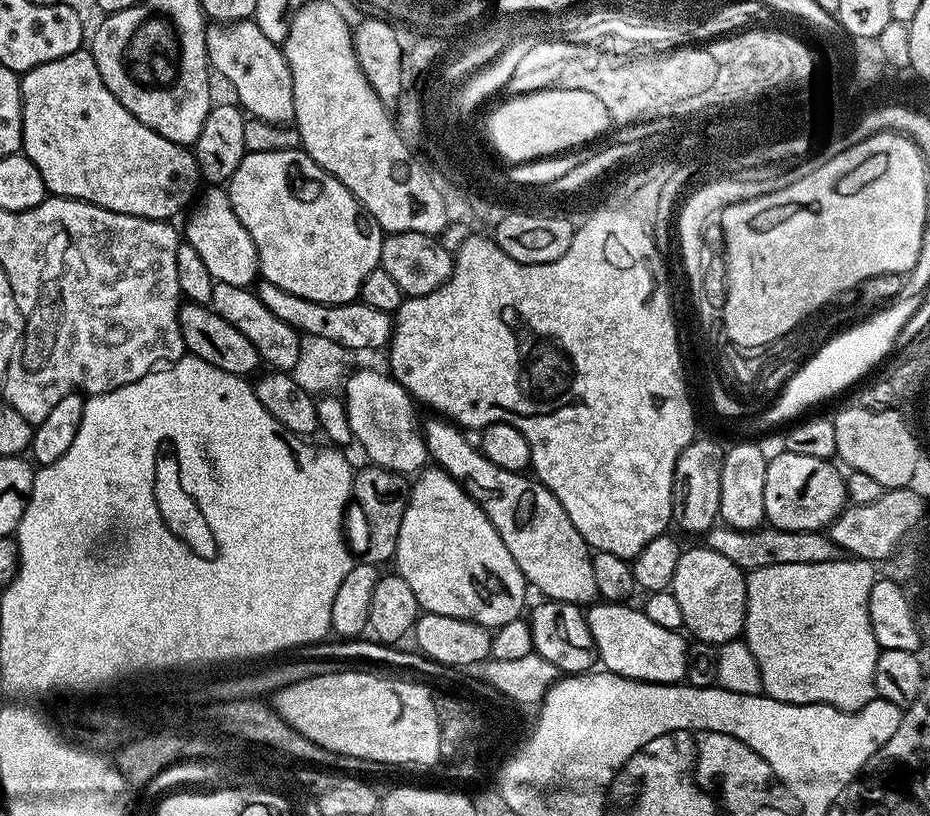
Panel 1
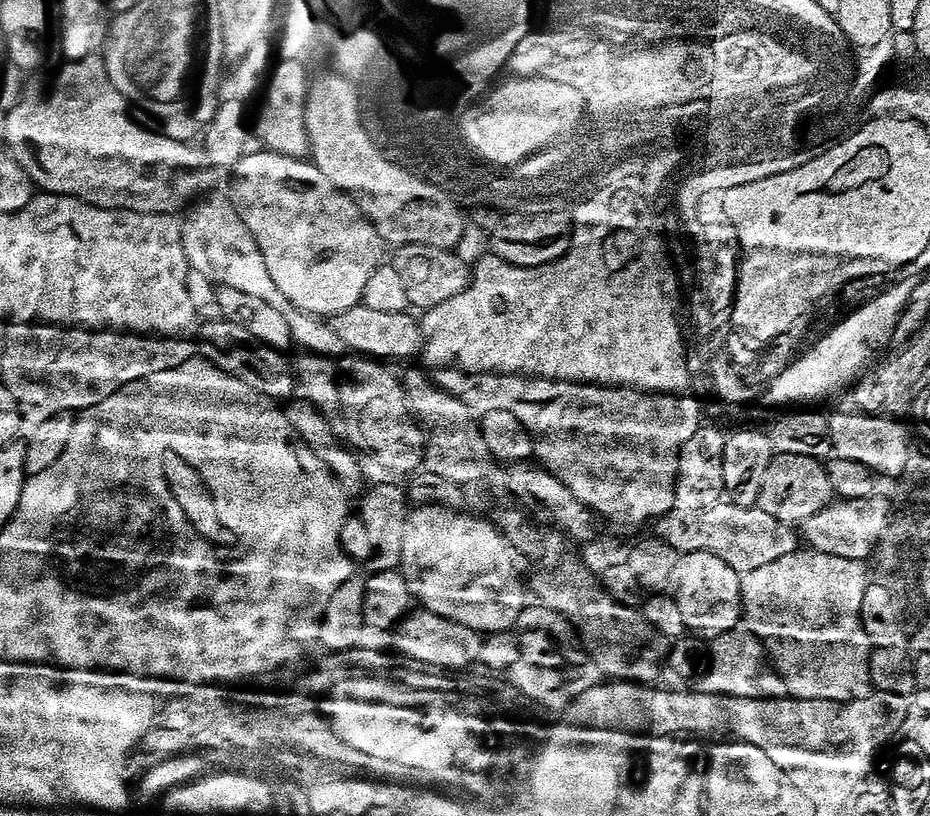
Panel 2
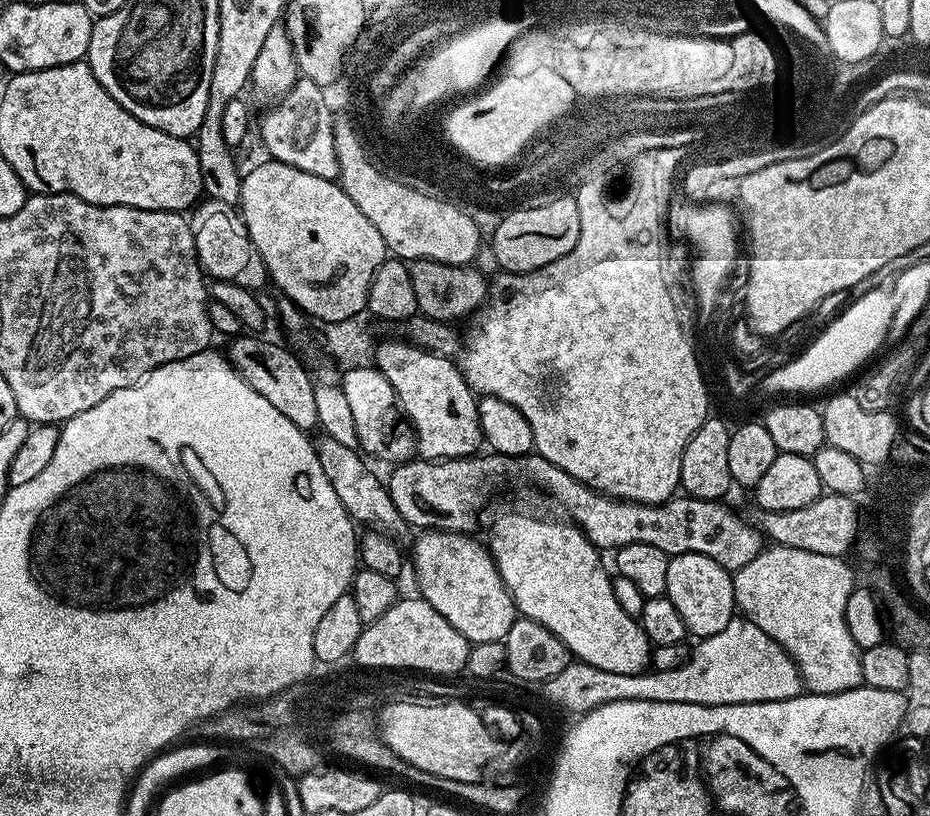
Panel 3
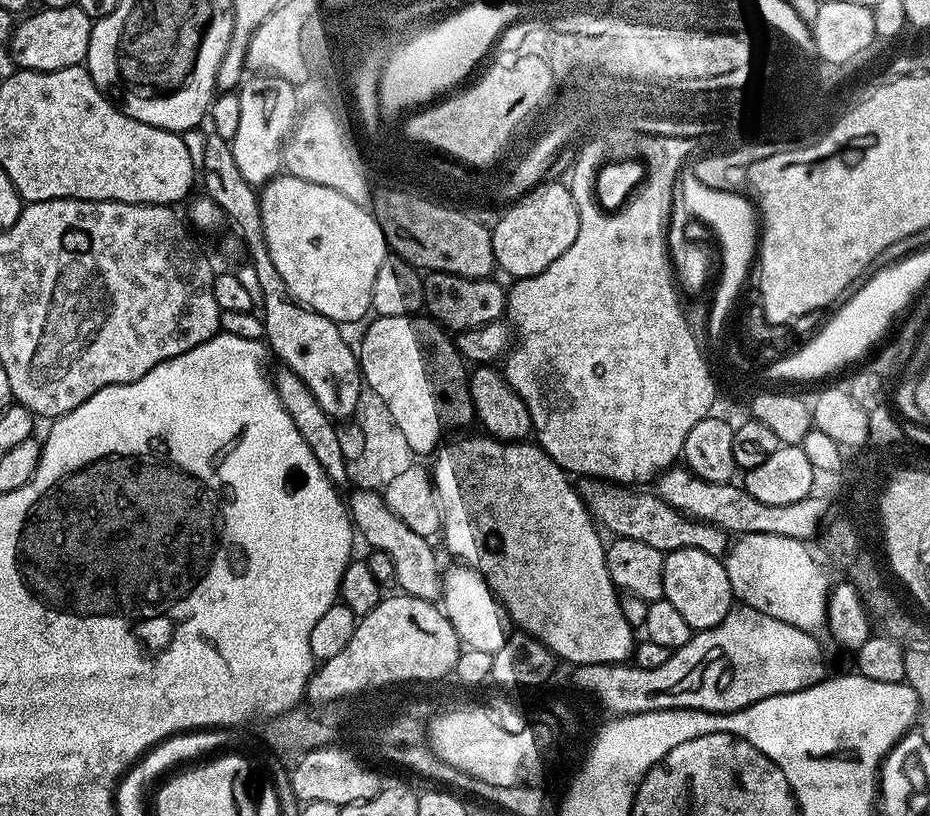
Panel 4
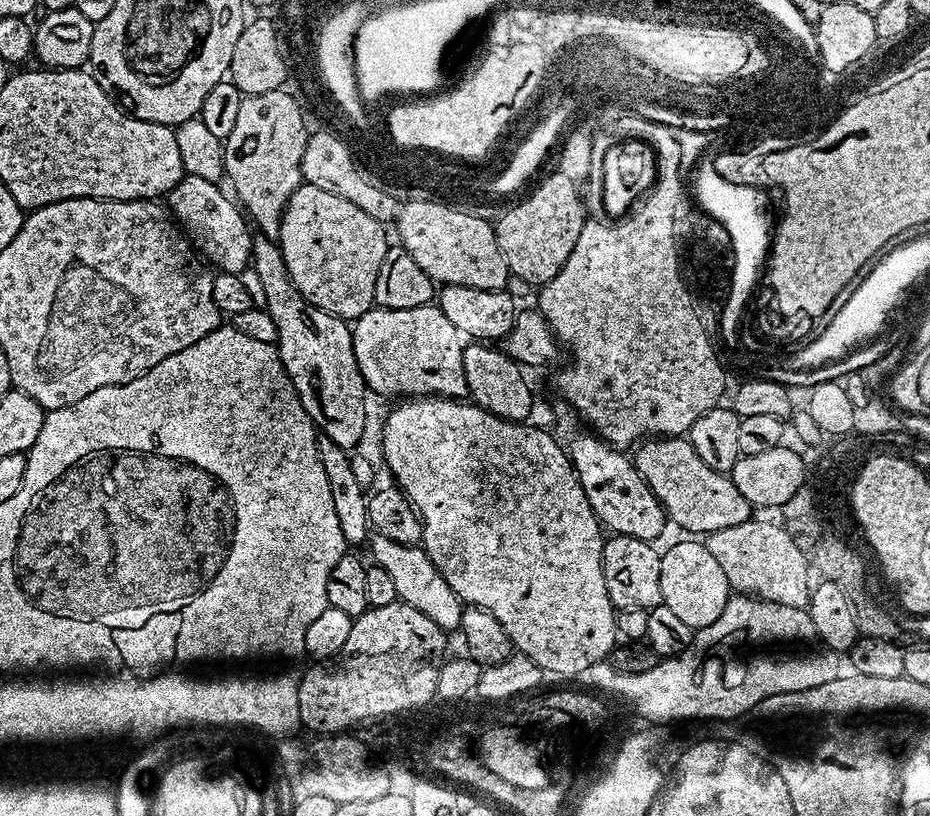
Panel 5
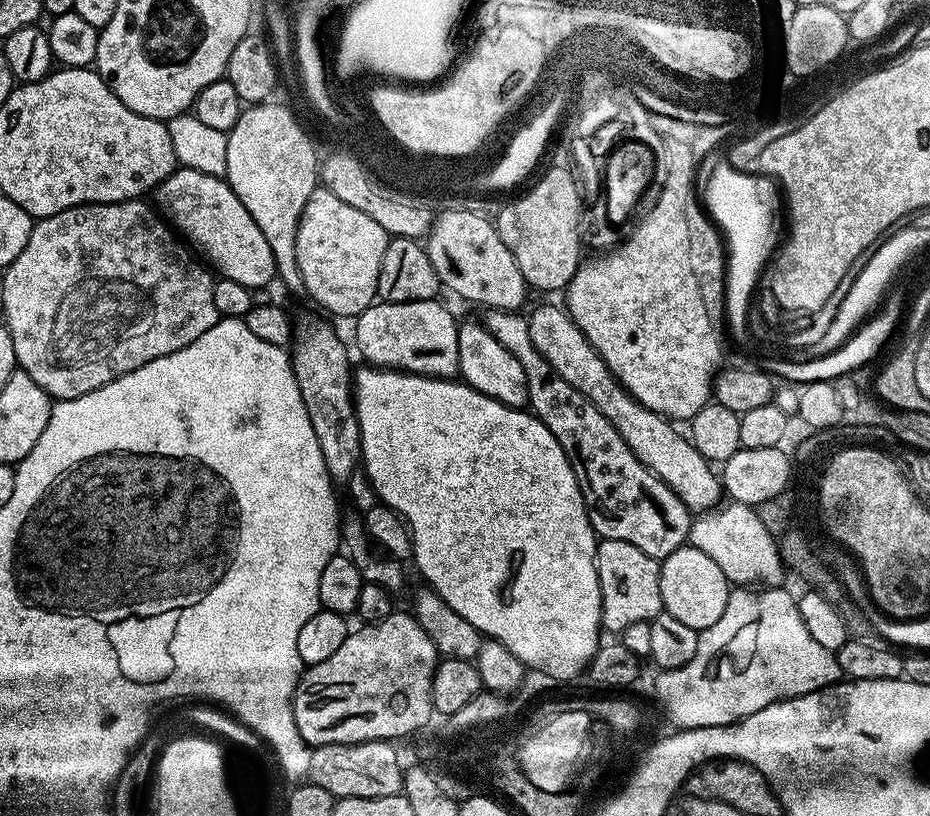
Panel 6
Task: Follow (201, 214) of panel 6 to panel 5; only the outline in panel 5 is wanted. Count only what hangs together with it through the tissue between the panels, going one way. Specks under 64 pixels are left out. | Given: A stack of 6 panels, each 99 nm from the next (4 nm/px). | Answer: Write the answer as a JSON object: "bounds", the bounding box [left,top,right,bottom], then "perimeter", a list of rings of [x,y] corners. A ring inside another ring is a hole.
{"bounds":[166,175,254,274],"perimeter":[[[185,175],[168,193],[166,204],[179,227],[191,240],[192,247],[209,265],[217,264],[215,267],[219,271],[240,274],[249,267],[254,232],[237,201],[222,189],[220,184],[212,184],[206,178]]]}

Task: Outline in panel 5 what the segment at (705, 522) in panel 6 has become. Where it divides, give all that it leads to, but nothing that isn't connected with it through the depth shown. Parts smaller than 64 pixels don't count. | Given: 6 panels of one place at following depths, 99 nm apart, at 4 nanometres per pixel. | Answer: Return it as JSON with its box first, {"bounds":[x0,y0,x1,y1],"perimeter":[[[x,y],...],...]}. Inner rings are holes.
{"bounds":[706,518,810,609],"perimeter":[[[753,518],[733,528],[707,533],[706,543],[718,566],[722,566],[729,589],[782,606],[807,609],[810,561],[802,550],[798,550],[787,528],[776,524]]]}

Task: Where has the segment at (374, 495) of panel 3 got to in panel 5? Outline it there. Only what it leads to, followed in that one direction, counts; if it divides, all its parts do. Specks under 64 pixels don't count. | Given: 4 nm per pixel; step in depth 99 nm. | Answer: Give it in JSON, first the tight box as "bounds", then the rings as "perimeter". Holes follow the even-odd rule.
{"bounds":[370,534,465,633],"perimeter":[[[382,534],[373,535],[370,540],[373,556],[371,559],[378,566],[382,566],[386,574],[390,574],[399,603],[414,606],[414,610],[426,614],[426,618],[430,618],[430,622],[434,622],[434,626],[441,628],[444,633],[455,633],[462,622],[465,605],[454,594],[454,590],[450,590],[446,578],[438,574],[434,562],[430,562],[423,547],[411,548],[408,544],[400,543],[399,539],[391,540]]]}

